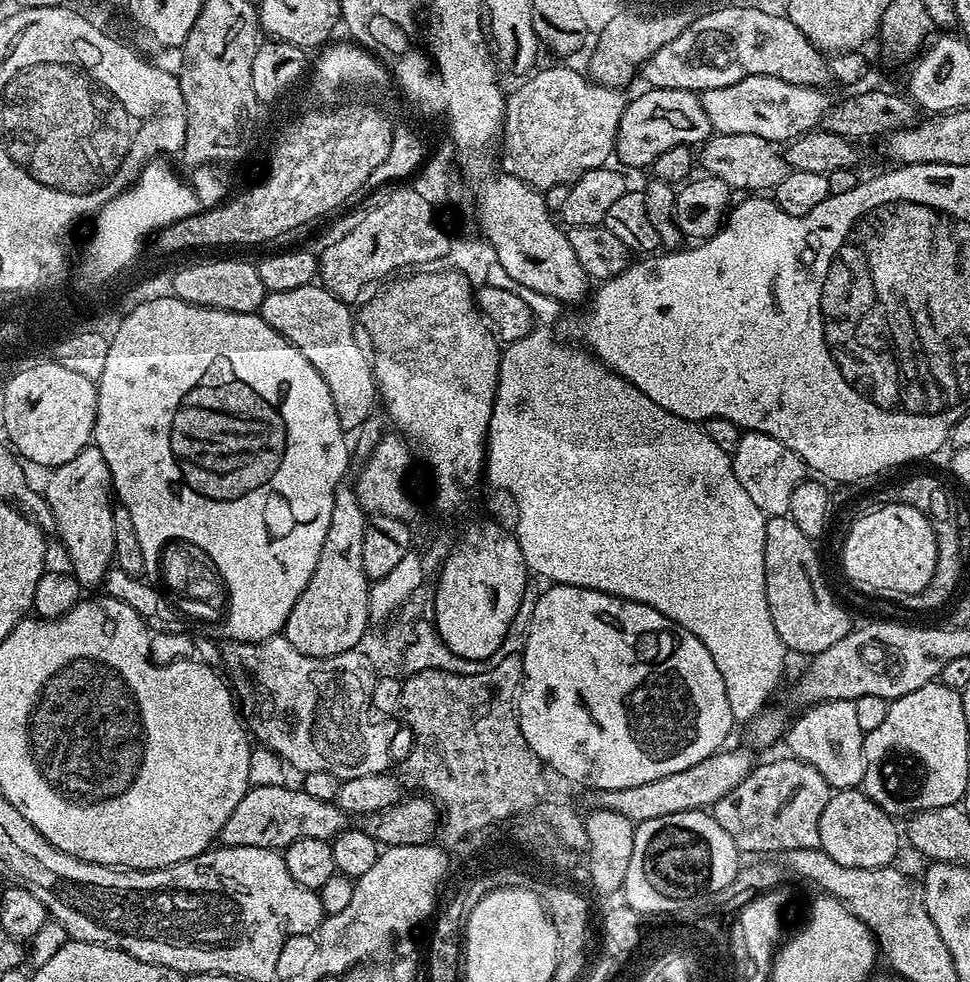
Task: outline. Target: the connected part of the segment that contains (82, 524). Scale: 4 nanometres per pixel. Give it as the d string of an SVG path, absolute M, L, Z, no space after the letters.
M94 446L84 448L70 462L51 469L42 495L54 514L55 533L60 534L64 552L68 555L70 571L82 586L100 584L114 561L114 493L110 466L102 458L102 450Z

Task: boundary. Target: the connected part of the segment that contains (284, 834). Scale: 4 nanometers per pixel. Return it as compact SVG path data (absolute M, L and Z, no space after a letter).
M278 786L249 787L248 792L234 806L226 826L222 826L219 843L226 848L238 846L258 846L283 850L289 848L298 838L318 838L331 842L338 833L345 831L346 814L334 802L322 802L313 798L299 787Z

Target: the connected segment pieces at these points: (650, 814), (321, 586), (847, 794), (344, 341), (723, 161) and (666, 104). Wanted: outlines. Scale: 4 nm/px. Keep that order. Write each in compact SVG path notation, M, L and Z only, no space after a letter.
M725 747L715 752L710 758L702 758L702 762L694 762L690 770L678 770L678 774L666 774L666 778L654 778L654 782L642 782L642 786L626 786L622 790L593 791L592 804L614 810L630 818L633 824L650 822L650 818L662 818L666 814L682 814L697 810L711 809L718 798L726 798L742 778L752 772L754 759L747 752L749 749Z
M341 483L334 494L334 510L330 514L330 530L326 530L326 542L322 542L322 554L318 554L318 566L306 586L306 590L294 602L290 618L286 618L282 633L290 646L307 656L326 658L343 652L351 652L357 647L360 639L369 631L368 594L370 581L362 570L362 538L366 534L369 517L361 508L356 497L355 487L351 483Z
M841 788L833 791L826 802L826 810L822 810L822 818L818 818L818 838L820 839L819 848L834 862L842 866L858 866L862 870L871 868L886 868L893 863L892 860L900 852L900 840L902 844L901 825L882 806L875 804L864 791L860 788Z
M313 282L306 286L298 286L294 290L278 290L268 292L260 307L259 316L263 318L270 327L280 336L285 336L294 347L322 374L326 386L330 390L330 398L334 398L334 410L338 414L338 422L345 430L358 430L373 415L372 407L377 407L378 393L376 391L376 376L372 373L372 362L369 353L360 345L356 337L358 324L354 319L354 312L351 312L345 301L339 300L334 293L319 283Z
M716 134L703 145L698 160L707 175L726 182L728 187L741 188L749 194L764 194L775 190L778 182L790 171L783 151L773 141L758 138L758 134Z
M648 88L641 96L633 100L631 97L625 103L622 122L618 122L614 156L617 161L621 160L619 163L625 169L647 169L658 154L666 154L666 150L674 150L674 146L683 144L703 145L712 135L710 118L706 118L706 110L702 110L697 93L681 88Z

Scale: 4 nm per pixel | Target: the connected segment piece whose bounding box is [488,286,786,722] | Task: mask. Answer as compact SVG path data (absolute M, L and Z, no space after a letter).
M519 286L518 291L522 302L530 306L535 324L524 338L518 338L518 342L507 345L501 351L498 386L488 434L492 438L492 478L498 484L510 486L515 490L516 497L519 497L523 554L528 558L529 564L545 575L571 581L572 584L583 584L590 590L620 596L624 600L642 602L658 610L658 614L670 618L678 626L690 630L690 634L694 634L694 638L698 638L698 642L702 642L702 646L710 650L710 658L714 658L714 666L718 666L718 674L722 674L722 682L726 686L726 702L730 702L733 721L752 720L771 701L768 699L784 672L784 656L786 657L784 643L782 638L778 638L778 630L774 630L770 606L766 602L764 551L768 517L762 510L758 510L758 506L754 506L754 501L746 495L746 489L738 483L731 455L726 450L721 450L697 421L670 414L670 410L662 410L658 402L650 402L650 398L646 398L642 390L626 383L617 372L611 372L591 352L580 346L571 348L570 345L556 340L552 333L552 319L562 311L560 301L550 298L550 294L538 294L538 290L530 290L530 286Z

